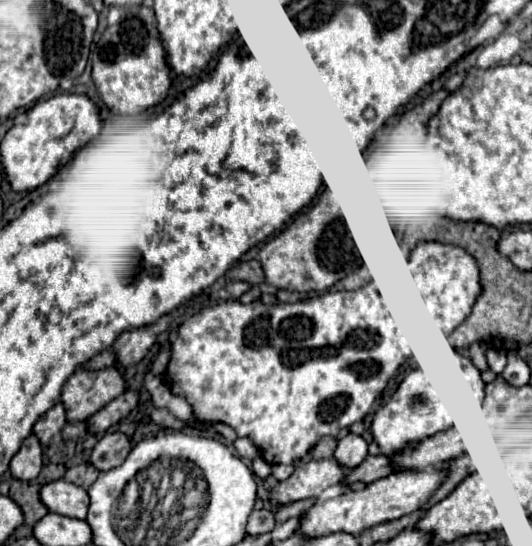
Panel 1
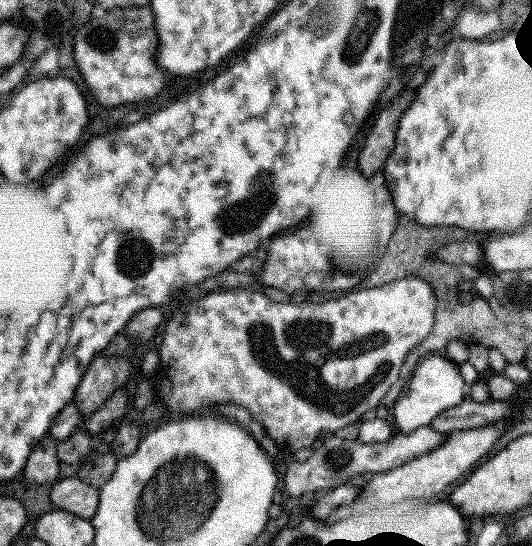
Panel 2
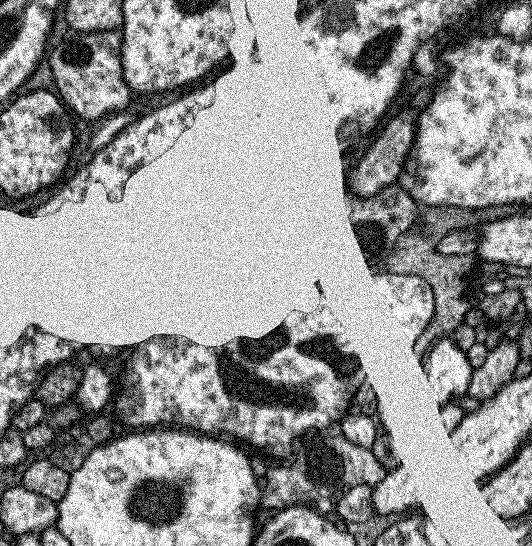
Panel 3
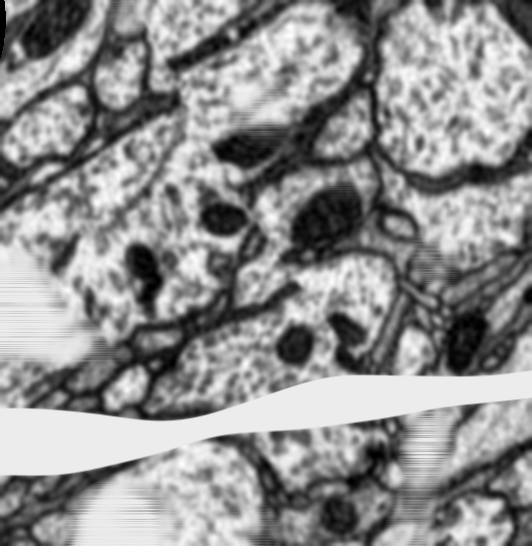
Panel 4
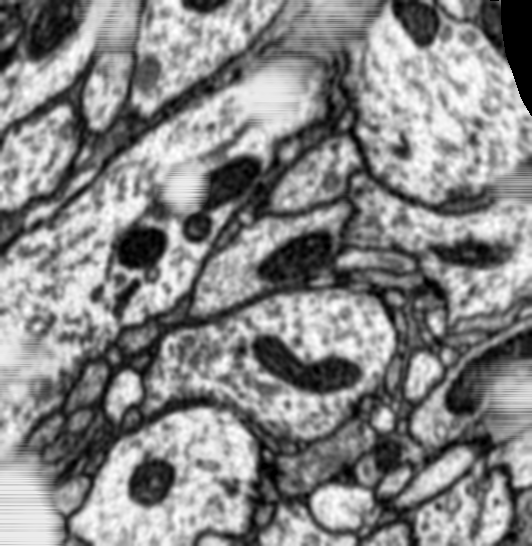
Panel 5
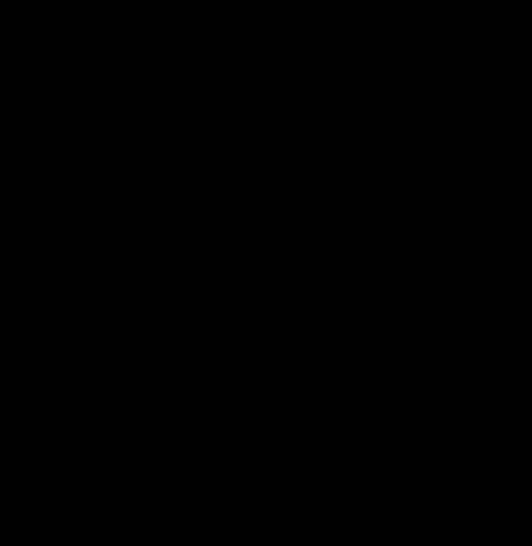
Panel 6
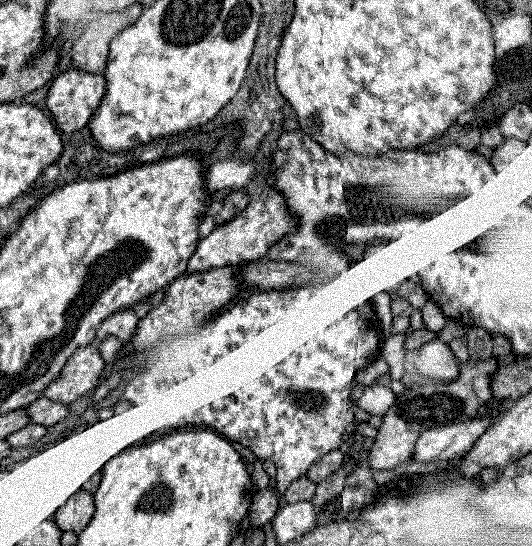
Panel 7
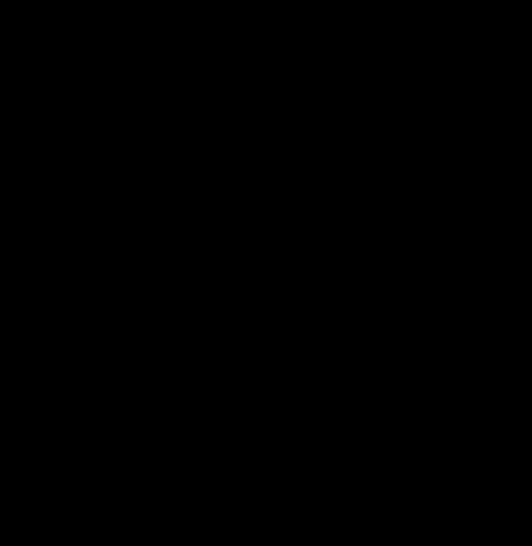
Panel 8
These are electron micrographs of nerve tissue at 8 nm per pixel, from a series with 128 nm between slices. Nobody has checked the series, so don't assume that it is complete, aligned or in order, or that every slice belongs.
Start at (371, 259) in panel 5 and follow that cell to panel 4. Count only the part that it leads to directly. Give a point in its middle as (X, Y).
(396, 225)

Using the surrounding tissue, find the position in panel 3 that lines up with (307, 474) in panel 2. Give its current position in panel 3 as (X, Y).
(302, 483)

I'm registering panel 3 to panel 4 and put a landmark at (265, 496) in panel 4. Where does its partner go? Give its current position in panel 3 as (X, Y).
(246, 472)

